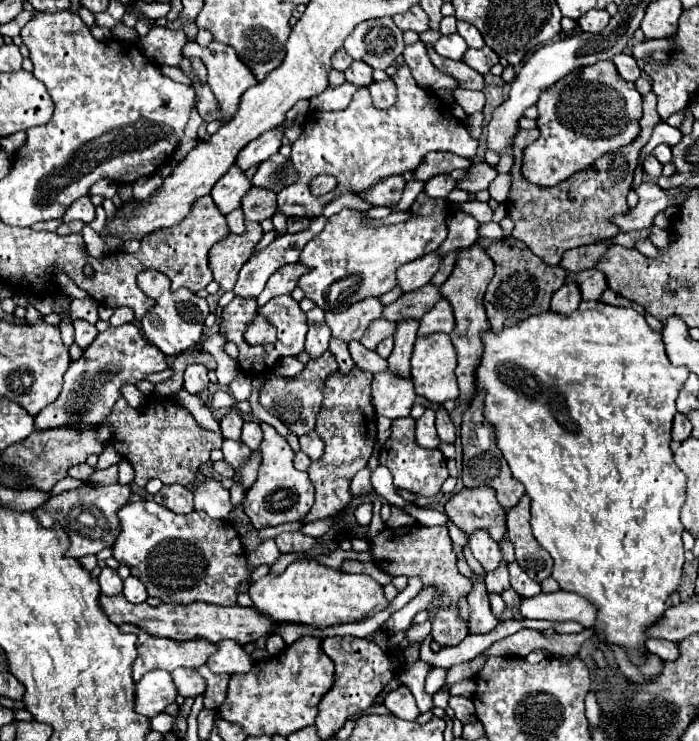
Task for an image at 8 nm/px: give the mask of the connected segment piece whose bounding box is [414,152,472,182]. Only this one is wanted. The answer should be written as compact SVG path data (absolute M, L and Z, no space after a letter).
M430 152L424 156L420 166L414 170L414 180L430 180L432 176L450 174L456 168L468 168L472 166L470 160L464 160L450 152Z

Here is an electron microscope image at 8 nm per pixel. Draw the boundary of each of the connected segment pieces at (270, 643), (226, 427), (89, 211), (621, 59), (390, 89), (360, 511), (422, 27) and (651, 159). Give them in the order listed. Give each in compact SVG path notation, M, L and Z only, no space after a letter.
M272 634L272 636L266 640L266 650L268 650L268 654L272 654L272 656L280 654L284 648L286 648L286 644L284 644L284 640L282 640L280 634Z
M230 412L228 416L224 416L224 418L220 420L224 438L230 438L230 440L236 440L236 442L242 444L242 438L240 438L240 434L242 434L242 424L244 424L244 420L242 420L240 414L236 414L236 412Z
M82 196L80 200L76 200L76 204L72 204L72 208L66 210L66 214L62 216L64 222L72 222L72 220L82 220L82 222L92 222L94 220L94 204L90 202L90 196Z
M616 54L616 56L612 58L612 62L616 64L618 74L620 74L624 80L628 80L628 82L636 82L636 80L640 78L638 62L636 62L632 56L628 56L628 54Z
M384 80L384 82L374 82L370 88L372 100L376 108L390 108L396 102L396 84L394 80Z
M362 504L358 506L354 515L359 526L364 526L364 524L370 524L372 520L372 504Z
M416 4L416 6L412 6L408 12L404 12L404 14L396 14L394 16L394 24L402 30L402 32L406 32L406 30L412 30L412 32L418 32L418 34L422 34L422 32L426 32L426 24L428 24L428 16L426 16L426 12Z
M648 156L642 166L644 166L644 170L646 170L652 178L660 178L660 176L662 176L662 164L656 160L656 156Z

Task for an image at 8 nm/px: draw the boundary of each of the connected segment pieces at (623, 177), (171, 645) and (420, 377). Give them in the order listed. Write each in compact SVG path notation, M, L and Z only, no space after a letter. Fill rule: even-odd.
M650 92L644 96L644 116L640 120L642 132L640 136L628 144L628 148L620 148L620 152L608 152L602 156L602 160L596 160L596 164L588 166L584 172L578 172L572 176L572 180L564 180L564 184L558 186L538 186L524 180L520 164L522 154L528 144L532 144L538 138L538 130L518 130L514 138L514 166L512 166L512 190L508 196L508 216L514 222L512 236L516 240L522 240L538 258L542 258L546 264L558 264L562 254L570 248L584 246L584 244L596 244L602 240L610 240L616 234L620 234L620 228L612 222L614 216L628 212L626 196L634 182L634 172L638 166L638 154L642 146L650 140L652 128L660 120L656 112L656 94Z
M120 624L122 632L132 632L138 636L136 650L138 658L132 668L132 678L138 682L146 672L160 668L160 670L176 670L180 666L184 668L198 668L200 664L206 664L208 656L214 652L214 644L208 640L172 640L162 636L152 636L144 628L138 628L134 624Z
M432 334L416 338L412 352L412 382L418 396L424 396L426 400L436 404L442 404L450 398L456 400L460 396L460 388L454 370L456 370L456 350L448 334Z

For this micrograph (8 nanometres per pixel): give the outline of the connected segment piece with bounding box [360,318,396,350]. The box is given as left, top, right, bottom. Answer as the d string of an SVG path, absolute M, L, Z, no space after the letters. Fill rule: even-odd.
M378 318L378 320L374 320L374 322L368 326L368 330L366 330L364 336L360 338L360 342L362 342L368 350L374 350L384 338L392 336L394 330L396 330L396 324L384 320L384 318Z

